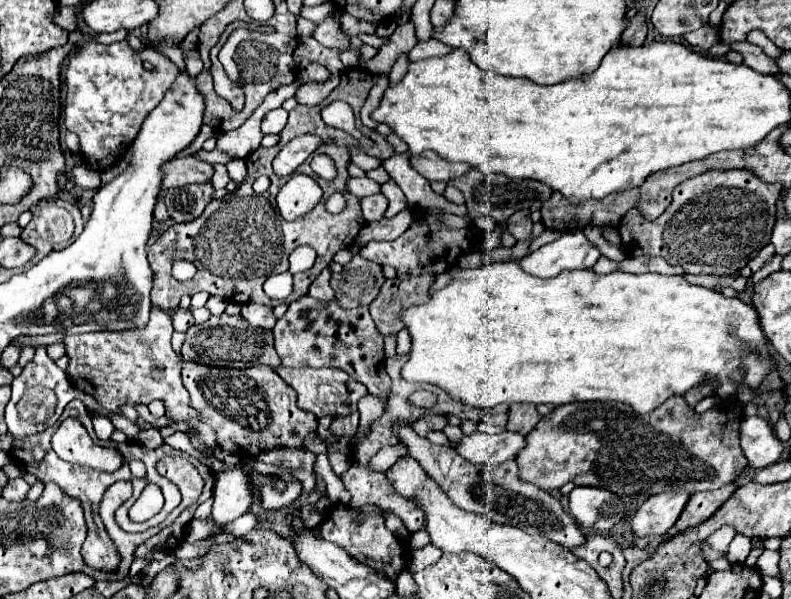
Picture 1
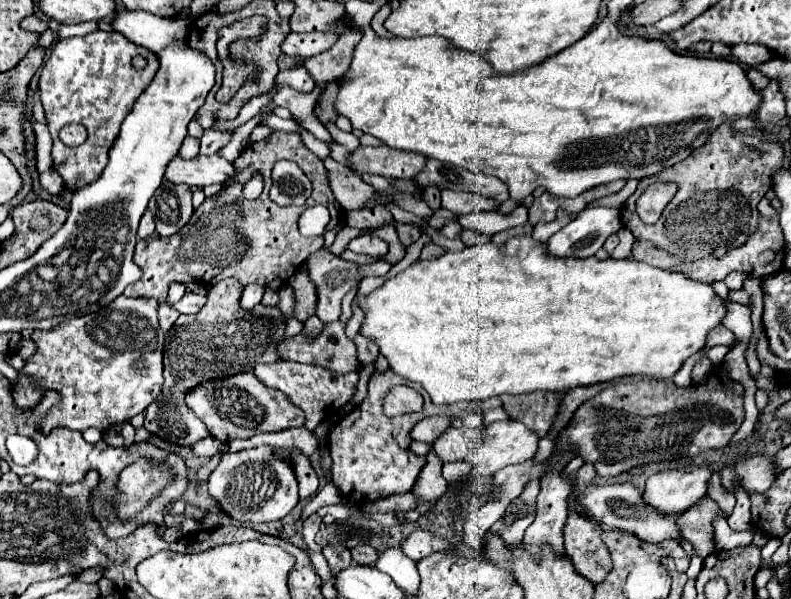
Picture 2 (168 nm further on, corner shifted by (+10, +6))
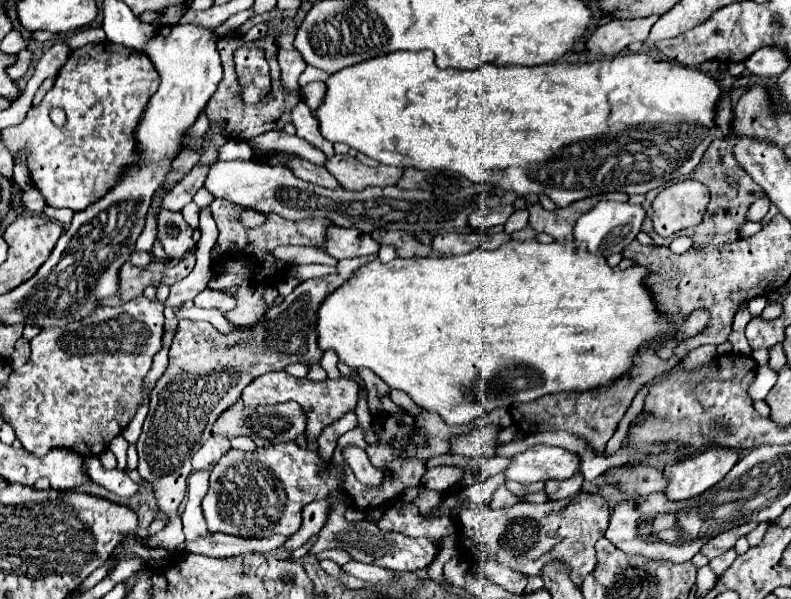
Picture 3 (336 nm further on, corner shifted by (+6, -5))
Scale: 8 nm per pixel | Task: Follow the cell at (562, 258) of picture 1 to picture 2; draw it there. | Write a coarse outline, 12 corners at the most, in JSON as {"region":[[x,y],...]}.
{"region":[[588,207],[552,235],[556,257],[592,257],[620,227],[618,207]]}

